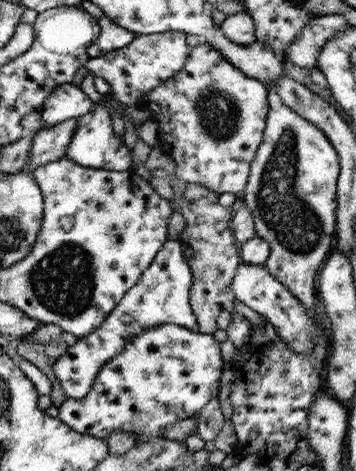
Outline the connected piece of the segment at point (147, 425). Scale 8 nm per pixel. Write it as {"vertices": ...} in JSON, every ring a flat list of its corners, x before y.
{"vertices":[[177,323,143,330,135,334,125,348,103,366,88,396,59,407,58,418,80,434,96,438,106,439,115,430,123,430,135,434,138,444,163,440,166,429,171,424,196,416,218,397,222,366,219,342,211,334,192,331]]}

